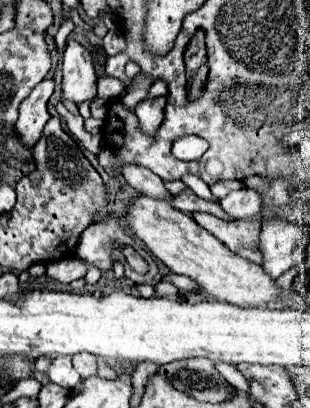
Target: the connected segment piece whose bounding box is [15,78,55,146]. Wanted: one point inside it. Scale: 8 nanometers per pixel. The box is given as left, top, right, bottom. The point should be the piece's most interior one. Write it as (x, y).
(33, 115)

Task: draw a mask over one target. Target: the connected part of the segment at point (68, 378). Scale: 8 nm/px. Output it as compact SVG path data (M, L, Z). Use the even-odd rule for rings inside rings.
M69 356L53 358L53 364L47 370L47 378L49 378L49 382L53 382L57 386L63 386L67 390L73 390L81 380L77 370L71 366L71 358Z

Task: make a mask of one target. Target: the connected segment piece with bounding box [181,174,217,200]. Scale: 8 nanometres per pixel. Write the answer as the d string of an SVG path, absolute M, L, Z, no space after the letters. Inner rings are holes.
M183 176L183 180L181 180L189 190L193 190L199 198L207 198L207 200L217 200L213 194L211 194L211 190L209 190L209 186L201 180L201 178L197 178L197 176Z

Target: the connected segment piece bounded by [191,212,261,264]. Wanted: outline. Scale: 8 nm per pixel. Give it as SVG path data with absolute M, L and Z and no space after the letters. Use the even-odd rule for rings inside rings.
M193 212L191 216L201 228L205 228L215 238L219 238L233 254L237 254L249 262L261 264L261 256L259 256L261 224L259 222L253 222L253 220L225 222L211 214L205 214L205 212Z

